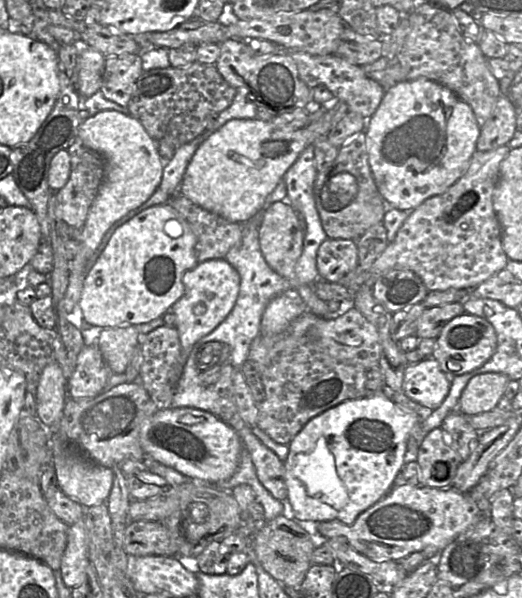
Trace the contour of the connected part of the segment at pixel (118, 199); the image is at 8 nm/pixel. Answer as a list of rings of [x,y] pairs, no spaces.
[[[103,110],[82,121],[78,128],[78,137],[86,147],[102,157],[104,179],[90,206],[80,250],[70,263],[69,285],[63,299],[63,307],[67,313],[71,313],[79,303],[88,273],[87,262],[99,247],[104,235],[116,221],[137,209],[152,196],[161,182],[166,164],[158,152],[157,141],[148,134],[141,122],[132,115],[116,110]]]

